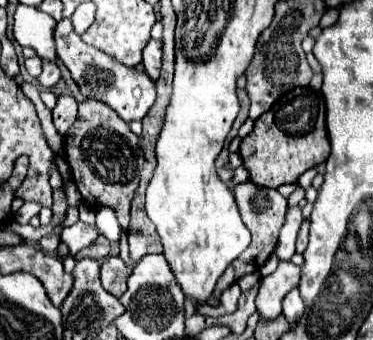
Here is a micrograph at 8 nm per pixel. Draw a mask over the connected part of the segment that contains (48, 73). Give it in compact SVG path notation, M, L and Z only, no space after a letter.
M44 62L44 64L42 64L42 74L38 76L38 84L40 84L42 88L54 88L54 86L58 84L58 80L60 80L60 70L58 70L58 66L52 64L52 62Z

